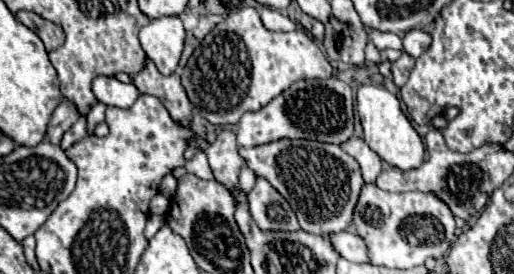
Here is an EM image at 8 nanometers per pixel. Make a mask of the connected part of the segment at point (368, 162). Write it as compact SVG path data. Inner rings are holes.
M352 137L350 141L346 141L346 143L342 145L342 149L360 163L364 181L366 181L366 183L374 183L376 177L378 177L380 171L382 171L382 159L364 143L364 139Z

